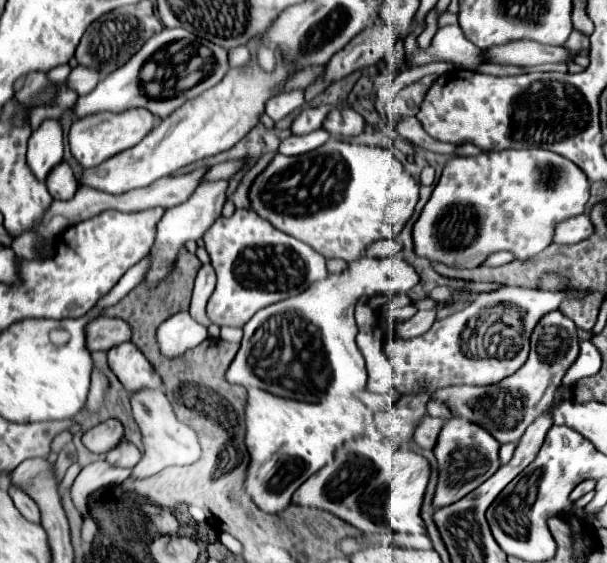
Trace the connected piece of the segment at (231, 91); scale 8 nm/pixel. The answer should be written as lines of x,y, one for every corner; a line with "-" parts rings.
281,53
279,67
273,73
263,73
255,61
249,61
245,67
231,69
213,89
187,101
177,111
167,115
155,129
151,129
151,133
147,133
147,137
143,137
141,143
123,153
117,153
95,169
87,169
83,175
83,185
121,195
137,187
147,187
161,177
169,177
185,165
231,149
255,127
259,115
265,109
265,101
273,97
275,87
295,71
291,63
281,61

